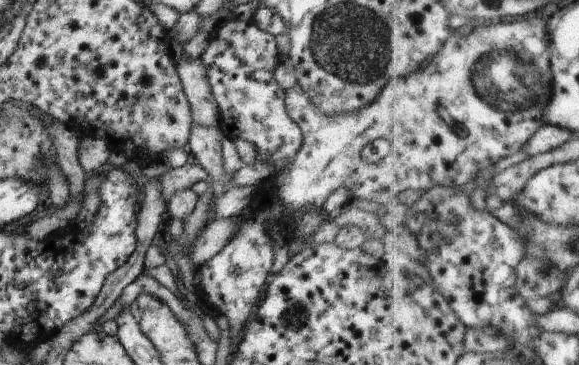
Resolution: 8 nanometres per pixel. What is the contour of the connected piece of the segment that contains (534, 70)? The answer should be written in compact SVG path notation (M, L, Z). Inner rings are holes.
M529 18L529 20L515 20L515 22L507 22L507 24L505 24L505 22L499 22L499 24L495 24L495 22L493 22L493 26L489 25L480 26L475 28L468 37L459 38L459 36L451 35L448 38L448 41L445 42L445 50L441 50L441 54L437 54L437 58L433 58L433 62L439 62L439 64L435 64L437 68L435 68L435 66L431 66L431 62L429 62L427 70L425 70L425 68L421 68L419 72L413 72L413 74L411 74L411 76L407 76L407 78L401 77L401 82L397 82L397 79L391 79L390 81L387 81L384 84L383 88L379 90L378 95L368 105L365 105L364 107L361 107L359 110L350 113L339 113L339 114L333 113L330 115L322 113L319 109L316 109L312 105L312 102L310 101L310 98L307 96L307 93L304 93L304 90L300 87L300 84L296 82L293 86L291 86L291 88L284 90L284 109L285 112L287 113L287 116L289 116L289 118L299 127L299 130L302 132L302 141L301 141L301 146L297 151L297 154L294 156L294 160L289 164L283 164L282 168L278 168L276 172L275 184L277 186L277 194L279 202L281 204L280 206L281 211L285 210L290 211L292 214L292 211L296 210L298 211L298 213L293 213L293 214L299 214L299 210L304 212L313 209L320 210L322 204L325 202L325 200L327 200L327 197L334 190L337 190L339 187L347 188L348 186L351 186L355 178L367 178L367 176L369 176L369 165L367 165L367 157L377 158L377 156L381 153L389 153L389 150L383 150L383 149L378 150L376 148L376 145L379 142L379 140L391 140L391 144L397 144L397 140L399 140L399 144L411 144L411 152L409 152L409 154L411 154L411 174L407 174L407 182L411 182L411 178L415 178L415 186L412 187L399 186L399 184L397 184L397 186L391 186L391 184L387 184L387 186L385 186L385 193L384 193L385 199L395 198L398 194L402 193L403 191L406 191L407 188L412 188L417 192L425 192L427 189L433 188L434 186L437 185L441 185L444 187L449 187L449 186L459 187L463 186L463 184L467 184L469 180L477 178L477 176L479 176L481 172L485 172L486 170L492 168L494 164L497 164L497 162L501 160L501 158L505 158L505 156L509 156L510 154L515 154L515 152L519 152L519 150L522 150L522 145L524 145L543 125L545 125L545 122L542 119L544 117L544 108L549 104L549 102L552 101L553 98L553 76L551 76L551 64L549 64L551 60L549 60L549 58L551 58L551 52L549 52L549 38L547 38L547 28L545 28L545 22L543 22L541 18ZM359 148L366 149L366 155L364 156L364 159L366 159L366 164L363 164L363 160L359 160ZM329 162L333 162L333 166L335 166L335 168L333 168L333 174L341 174L341 176L333 176L333 178L323 178L323 172L325 172L325 168L327 168L327 164L329 164Z

